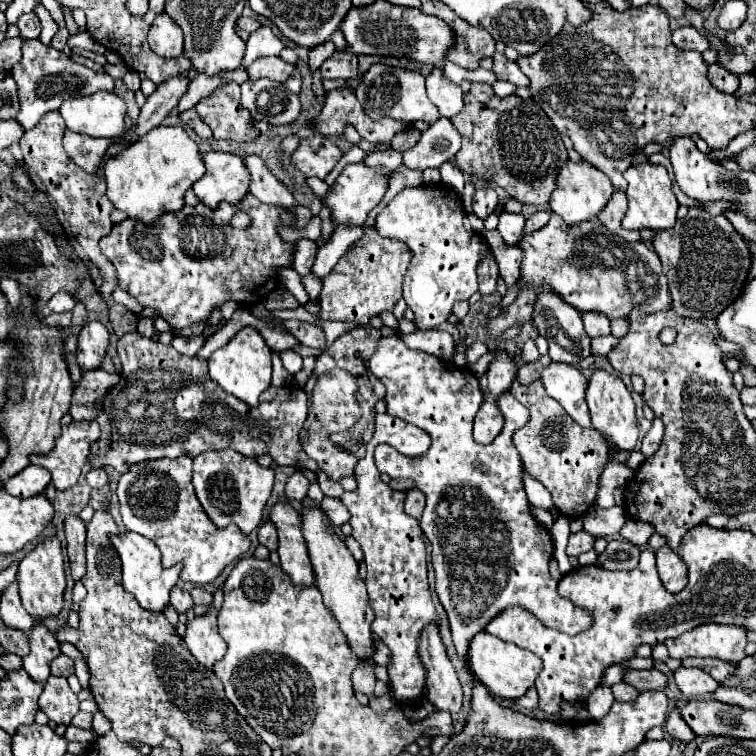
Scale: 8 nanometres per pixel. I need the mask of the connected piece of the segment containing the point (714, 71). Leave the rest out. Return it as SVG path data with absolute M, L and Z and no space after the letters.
M712 64L712 66L708 68L708 80L710 80L710 84L712 84L716 90L726 92L726 94L734 94L734 92L738 90L738 86L740 86L738 76L732 74L732 72L728 72L728 70L722 68L720 64Z

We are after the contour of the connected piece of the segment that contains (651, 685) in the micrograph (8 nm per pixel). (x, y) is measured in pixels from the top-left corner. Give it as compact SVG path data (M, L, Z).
M650 668L650 670L628 670L624 674L624 682L632 684L640 692L642 690L664 690L666 676L656 668Z

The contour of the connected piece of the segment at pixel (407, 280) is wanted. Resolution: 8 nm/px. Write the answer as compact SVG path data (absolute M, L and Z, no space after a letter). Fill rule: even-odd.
M416 186L404 188L388 206L376 216L374 226L380 236L404 242L412 253L412 260L404 276L404 300L416 314L416 326L422 330L436 328L446 322L456 302L468 300L476 288L476 268L490 250L484 236L468 232L462 224L464 208L460 196L448 186Z

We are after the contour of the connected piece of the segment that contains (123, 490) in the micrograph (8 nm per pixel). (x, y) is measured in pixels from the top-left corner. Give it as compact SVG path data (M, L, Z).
M178 456L176 460L160 458L160 460L148 460L148 462L138 462L132 464L128 472L122 474L118 482L118 500L120 500L120 510L122 510L122 522L130 532L138 532L150 540L156 542L156 546L162 552L162 568L170 568L178 562L184 564L180 572L180 580L192 582L196 586L210 584L218 578L218 574L232 564L236 558L248 552L250 540L240 532L236 526L228 528L216 528L204 508L200 506L194 488L192 488L192 458L190 456Z

